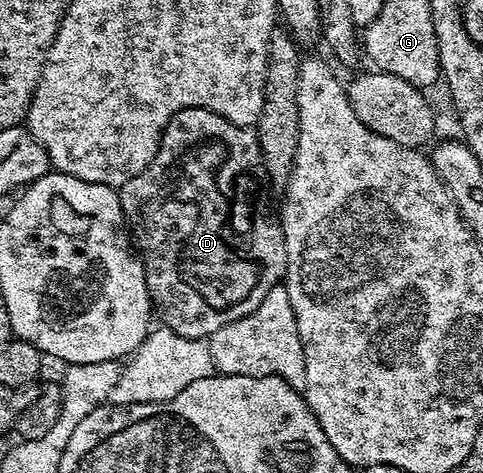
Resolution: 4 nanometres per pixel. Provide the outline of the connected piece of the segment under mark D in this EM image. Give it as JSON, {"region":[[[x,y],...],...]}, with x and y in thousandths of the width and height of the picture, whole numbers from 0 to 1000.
{"region":[[[424,226],[377,230],[371,247],[350,256],[327,323],[315,336],[311,351],[294,357],[294,366],[269,374],[269,383],[261,383],[244,402],[259,465],[273,482],[284,520],[290,518],[298,526],[298,531],[294,529],[294,554],[306,596],[306,617],[315,622],[317,634],[329,647],[331,641],[340,647],[340,666],[348,672],[342,677],[346,689],[356,698],[369,700],[377,708],[429,719],[460,689],[526,662],[526,653],[534,653],[534,645],[542,645],[542,636],[551,636],[551,619],[559,619],[559,611],[582,605],[584,592],[594,584],[596,529],[592,526],[588,482],[582,465],[573,457],[571,463],[563,457],[563,429],[555,423],[555,404],[559,406],[555,359],[547,347],[536,283],[524,271],[484,264],[468,247],[449,243]]]}

